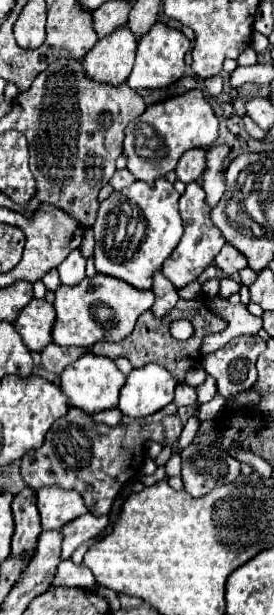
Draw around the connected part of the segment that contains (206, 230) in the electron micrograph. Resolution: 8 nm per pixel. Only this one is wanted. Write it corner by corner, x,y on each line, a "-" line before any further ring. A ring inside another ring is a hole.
189,182
185,188
185,194
179,198
179,210
181,210
181,218
183,218
183,238
177,244
177,248
173,250
173,254
165,260
163,264
163,274
177,286
183,288
185,284
197,280
197,276
213,262
213,258
217,256
217,252
225,246
225,238
223,234
213,226
211,218
209,218
209,204
205,202
205,190
199,182

